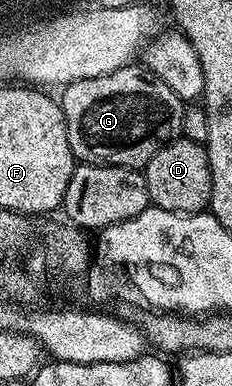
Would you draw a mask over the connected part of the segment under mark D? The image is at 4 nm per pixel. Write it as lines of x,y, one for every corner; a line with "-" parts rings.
185,138
165,144
144,165
144,175
153,207
169,212
200,212
210,203
212,170
205,144
197,144

